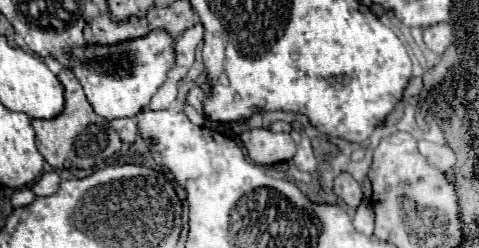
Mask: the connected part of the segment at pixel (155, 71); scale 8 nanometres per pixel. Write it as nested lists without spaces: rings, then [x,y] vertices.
[[[152,31],[146,37],[132,39],[126,43],[110,45],[108,55],[100,57],[94,51],[96,47],[78,47],[72,49],[74,75],[82,81],[84,93],[94,107],[94,111],[112,121],[118,117],[134,117],[150,103],[150,97],[166,81],[166,73],[174,61],[174,39],[164,31]]]

